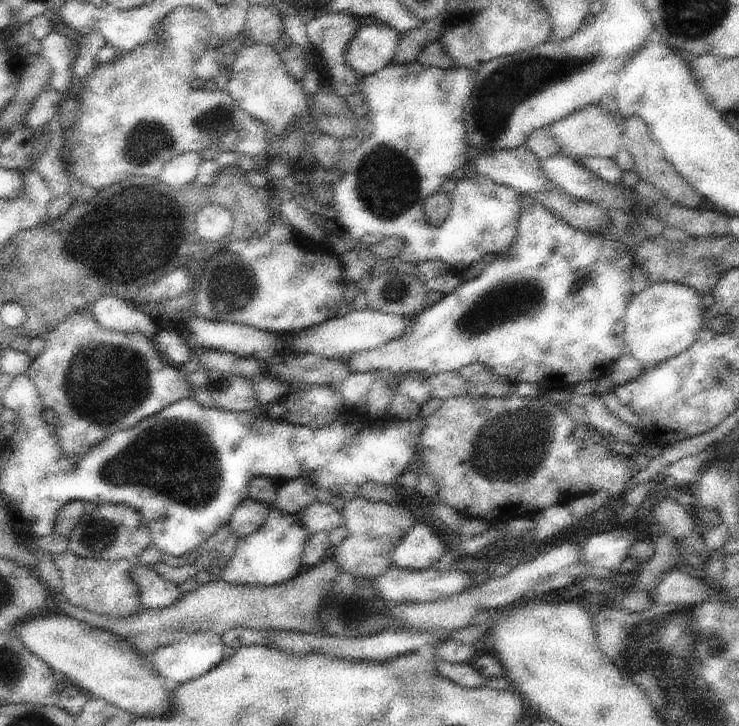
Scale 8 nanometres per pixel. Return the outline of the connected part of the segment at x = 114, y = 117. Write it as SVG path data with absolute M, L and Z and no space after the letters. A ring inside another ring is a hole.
M189 6L179 7L172 10L157 27L158 40L153 43L139 45L131 52L119 54L119 57L108 63L102 63L96 66L91 76L89 77L85 89L83 90L82 104L76 106L74 110L79 110L82 113L80 122L70 129L64 130L63 138L66 144L70 143L70 154L72 154L72 161L66 164L66 168L72 178L77 178L84 187L91 187L96 190L103 190L110 186L122 183L122 180L130 179L131 177L138 176L142 178L158 178L162 173L163 167L166 162L169 162L176 156L185 154L186 152L202 152L203 150L212 150L222 153L223 151L236 152L238 155L248 155L249 157L256 158L256 156L265 156L270 154L273 145L269 141L269 125L252 117L248 112L245 112L235 101L227 90L210 91L210 90L195 90L190 86L190 83L195 78L193 67L196 66L200 56L206 53L209 39L211 38L211 19L209 15L200 8Z

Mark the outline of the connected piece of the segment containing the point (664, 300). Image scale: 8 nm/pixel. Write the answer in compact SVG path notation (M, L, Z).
M674 282L655 283L635 294L625 315L626 351L644 367L654 367L685 352L698 340L704 326L703 298L692 287Z

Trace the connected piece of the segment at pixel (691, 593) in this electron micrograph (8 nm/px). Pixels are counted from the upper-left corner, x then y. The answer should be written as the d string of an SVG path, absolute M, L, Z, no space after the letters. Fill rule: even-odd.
M676 568L670 570L657 587L654 604L660 606L669 603L701 604L714 591L712 586L708 586L702 579L689 576L685 571Z

